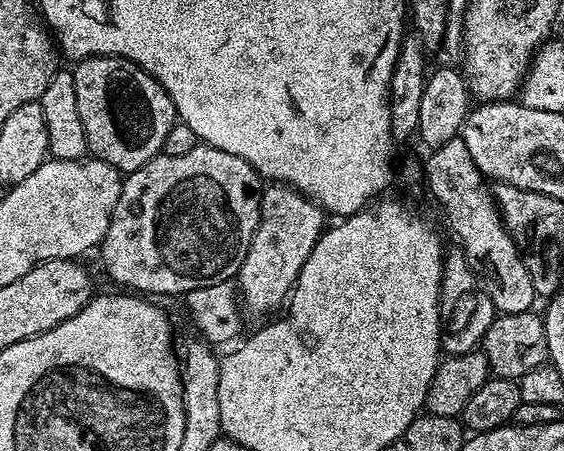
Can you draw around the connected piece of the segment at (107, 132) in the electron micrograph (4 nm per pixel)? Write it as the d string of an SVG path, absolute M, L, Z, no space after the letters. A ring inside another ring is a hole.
M95 54L93 58L84 58L73 67L76 84L76 108L80 112L80 124L84 124L84 136L89 153L95 159L107 162L121 172L129 172L140 168L148 160L160 153L164 144L164 136L168 136L168 128L176 121L174 105L164 92L164 88L144 68L132 64L127 58L113 58L103 54Z

